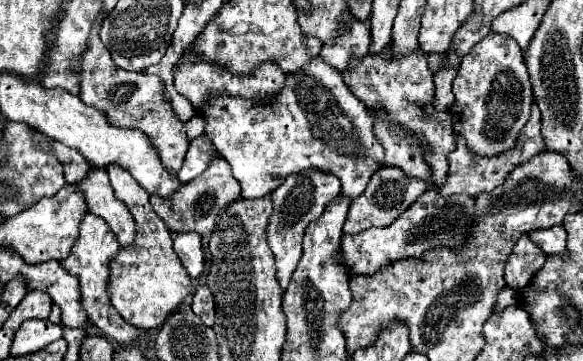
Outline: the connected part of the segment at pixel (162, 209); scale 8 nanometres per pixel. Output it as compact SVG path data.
M217 154L213 158L213 162L209 164L209 168L199 178L181 186L177 192L173 192L173 196L163 198L163 196L153 194L151 206L157 212L157 216L167 224L169 230L173 230L173 232L197 232L201 236L207 236L213 232L215 218L223 212L223 208L239 198L241 198L241 186L237 184L233 174L229 172L229 162L223 160L221 154Z

